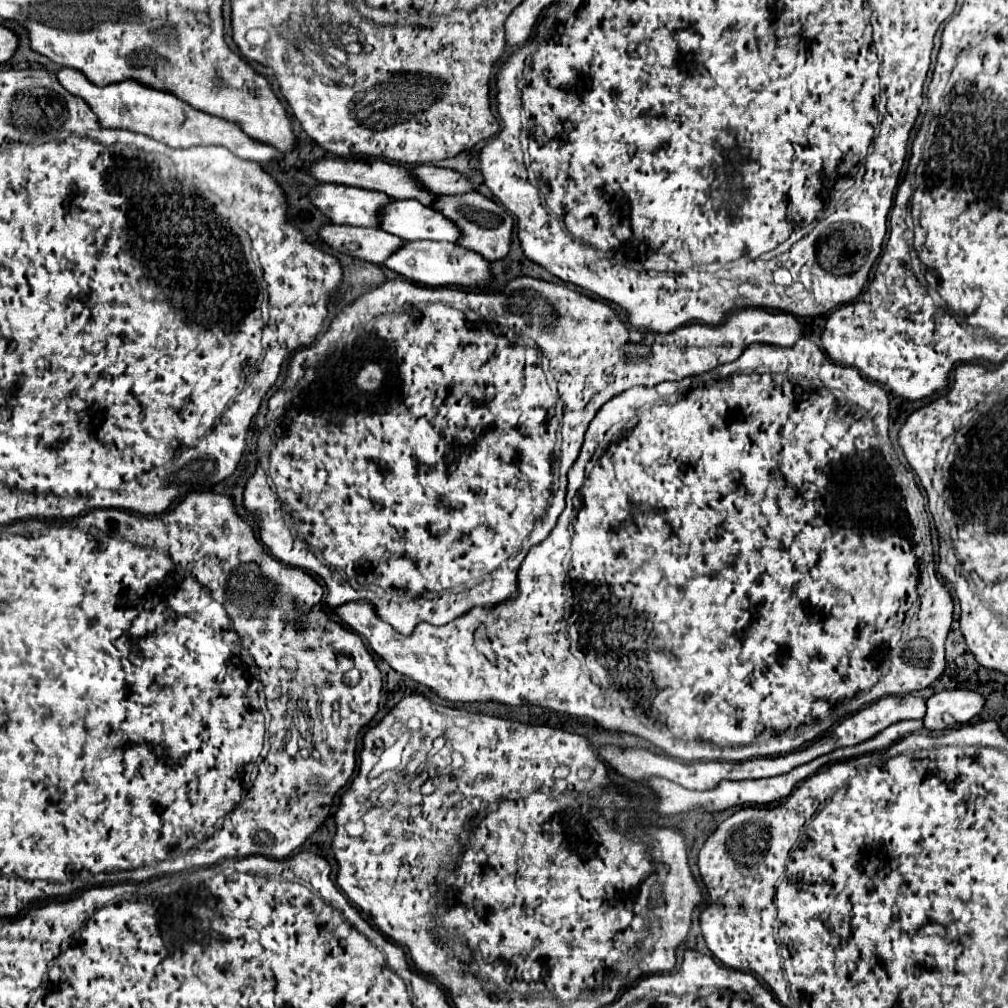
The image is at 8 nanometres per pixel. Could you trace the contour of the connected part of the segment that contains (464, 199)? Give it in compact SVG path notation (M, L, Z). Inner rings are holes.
M474 191L466 195L444 195L442 201L436 203L436 209L450 217L462 229L462 247L478 251L490 261L500 261L508 257L512 245L512 217L502 205Z

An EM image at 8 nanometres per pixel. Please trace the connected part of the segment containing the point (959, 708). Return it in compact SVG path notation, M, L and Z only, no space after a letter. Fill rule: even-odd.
M940 691L926 701L928 711L924 717L924 727L928 731L944 731L954 725L966 725L982 711L984 703L986 699L976 691Z

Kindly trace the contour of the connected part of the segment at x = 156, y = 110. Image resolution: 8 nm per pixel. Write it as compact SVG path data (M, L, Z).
M60 69L58 81L66 91L82 97L90 105L90 109L96 113L102 127L128 129L134 133L142 133L142 135L156 139L174 149L178 149L178 147L188 149L188 147L196 147L196 145L222 145L222 147L230 149L236 157L246 159L246 161L256 161L260 165L272 163L282 157L282 153L278 149L248 137L240 129L238 123L198 111L192 105L188 105L186 101L178 99L176 95L166 93L162 89L142 85L136 79L126 79L126 81L120 81L118 85L106 85L106 89L98 89L90 79L84 77L84 73L78 73L78 69Z

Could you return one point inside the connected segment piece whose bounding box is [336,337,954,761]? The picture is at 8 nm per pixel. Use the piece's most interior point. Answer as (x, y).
(716, 519)

